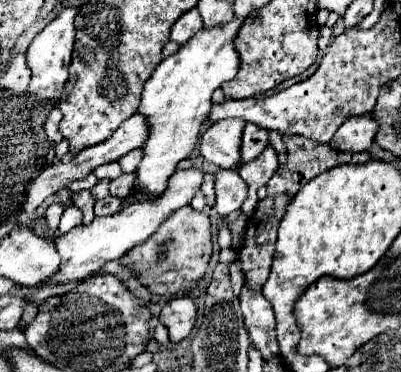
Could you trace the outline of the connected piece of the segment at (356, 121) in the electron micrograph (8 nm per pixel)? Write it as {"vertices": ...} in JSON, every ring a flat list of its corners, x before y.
{"vertices":[[372,115,350,117,334,133,334,137,330,141,330,147,336,149,336,151,350,151,350,153,368,151,370,145,374,143,376,129,378,129,378,121,374,121]]}

